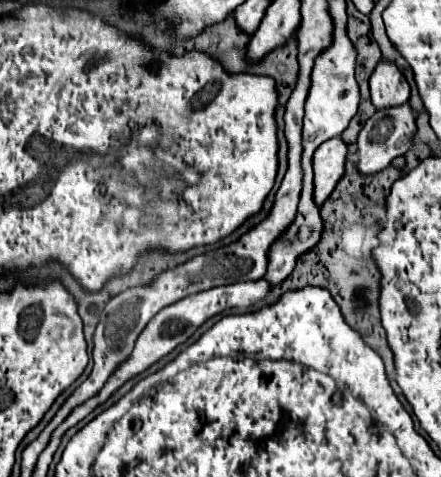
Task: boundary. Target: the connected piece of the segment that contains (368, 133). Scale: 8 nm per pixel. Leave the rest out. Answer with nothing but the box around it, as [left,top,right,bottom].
[356,104,416,174]

